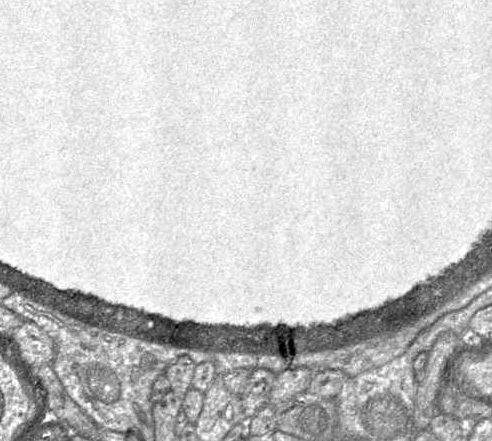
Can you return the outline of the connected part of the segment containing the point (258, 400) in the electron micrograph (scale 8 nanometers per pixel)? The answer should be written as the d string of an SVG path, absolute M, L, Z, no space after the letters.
M256 368L251 371L251 374L239 395L243 410L243 422L239 424L247 424L262 407L268 404L269 394L274 384L276 374L266 369Z

